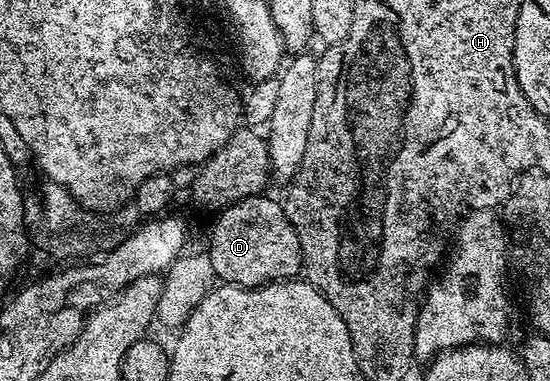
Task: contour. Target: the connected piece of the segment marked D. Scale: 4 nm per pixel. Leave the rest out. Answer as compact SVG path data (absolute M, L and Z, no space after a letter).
M253 195L219 210L217 217L220 218L212 229L212 238L208 241L206 252L210 263L214 263L217 278L223 284L240 285L243 289L256 289L259 285L270 285L274 281L295 278L301 272L302 258L296 228L290 223L279 200L271 201L268 195Z

